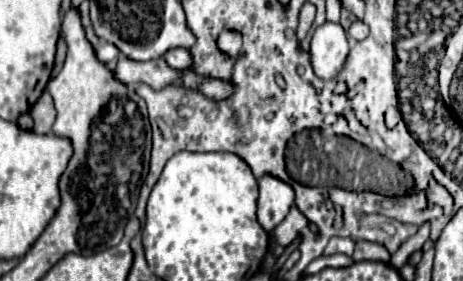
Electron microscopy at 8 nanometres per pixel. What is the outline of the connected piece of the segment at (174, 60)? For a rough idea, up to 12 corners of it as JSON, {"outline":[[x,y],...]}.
{"outline":[[174,48],[164,54],[172,68],[192,68],[190,50]]}

